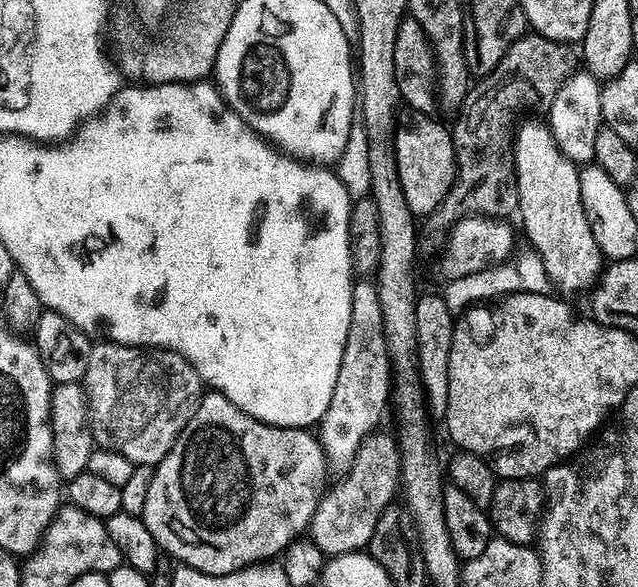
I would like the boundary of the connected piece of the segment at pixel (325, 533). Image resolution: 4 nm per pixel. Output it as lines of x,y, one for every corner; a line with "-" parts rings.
373,432
365,436
358,448
358,452
354,456
354,460
350,464
350,468
343,471
341,478
344,479
336,487
333,485
325,493
324,497
320,499
318,508
312,517
312,522
308,525
306,531
307,537
310,538
313,534
316,534
316,539
311,542
326,556
363,551
370,539
374,536
374,528
378,524
378,516
382,516
382,512
387,506
393,505
395,498
392,497
395,494
397,497
398,491
401,489
401,445
395,433
380,433

